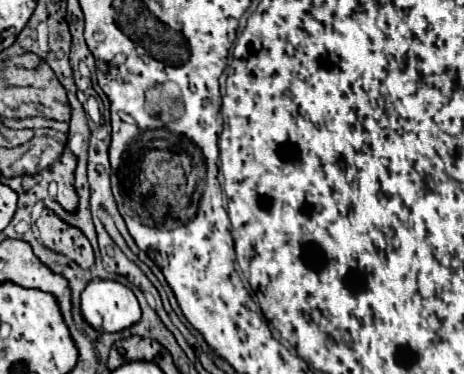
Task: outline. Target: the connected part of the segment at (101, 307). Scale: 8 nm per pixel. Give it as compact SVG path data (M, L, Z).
M94 278L80 294L84 320L98 332L120 332L142 316L134 292L114 280Z

